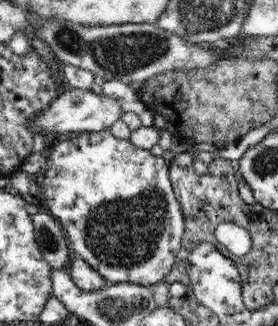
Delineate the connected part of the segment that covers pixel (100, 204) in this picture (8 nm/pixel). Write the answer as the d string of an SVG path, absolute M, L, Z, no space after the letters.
M109 129L101 132L82 132L74 134L69 140L58 142L49 156L51 172L43 176L40 188L45 192L47 208L53 216L57 216L57 221L67 232L71 248L75 256L87 262L106 282L109 283L137 283L141 286L150 287L157 284L168 276L174 266L177 254L179 254L182 245L182 236L184 235L185 219L181 210L181 205L177 202L176 195L172 187L169 176L170 158L166 155L154 156L150 150L137 148L130 139L118 139L109 133Z

